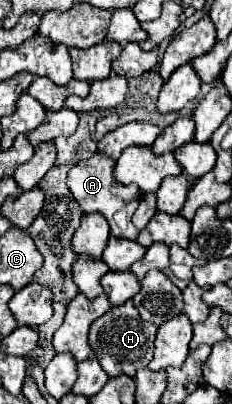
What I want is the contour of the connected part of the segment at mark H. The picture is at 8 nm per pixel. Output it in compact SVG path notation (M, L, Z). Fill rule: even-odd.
M128 299L126 303L112 307L106 315L102 315L100 319L96 319L92 323L88 343L90 343L96 359L100 361L102 369L108 373L108 377L118 377L118 375L134 377L138 369L144 369L152 361L156 331L158 331L158 327L142 321L138 309Z

